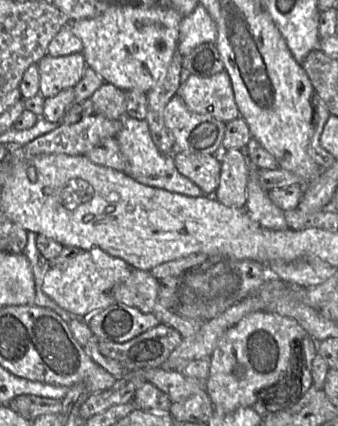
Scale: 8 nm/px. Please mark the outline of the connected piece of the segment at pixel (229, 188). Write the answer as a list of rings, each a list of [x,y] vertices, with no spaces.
[[[226,150],[219,159],[221,162],[220,182],[213,197],[225,206],[245,208],[249,159],[242,150]]]

